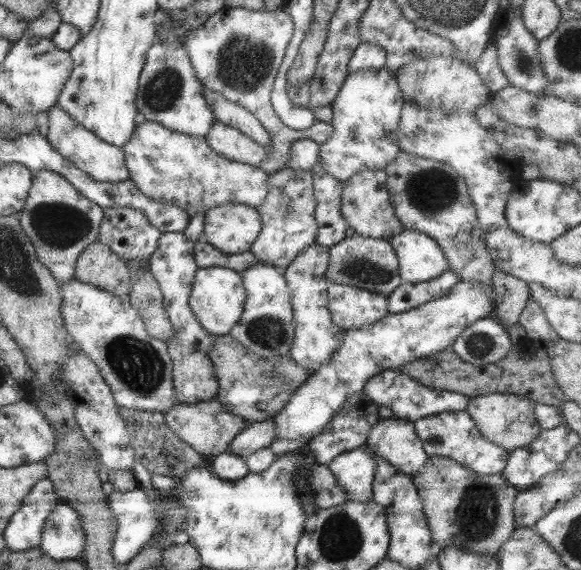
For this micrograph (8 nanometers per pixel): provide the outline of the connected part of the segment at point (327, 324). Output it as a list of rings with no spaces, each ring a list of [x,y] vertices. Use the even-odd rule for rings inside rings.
[[[313,245],[300,252],[300,255],[283,269],[288,289],[291,290],[291,303],[293,304],[293,320],[295,324],[295,336],[291,347],[292,360],[309,371],[320,370],[329,363],[332,354],[342,345],[344,330],[334,324],[328,306],[329,286],[326,281],[326,270],[328,270],[327,247]]]

